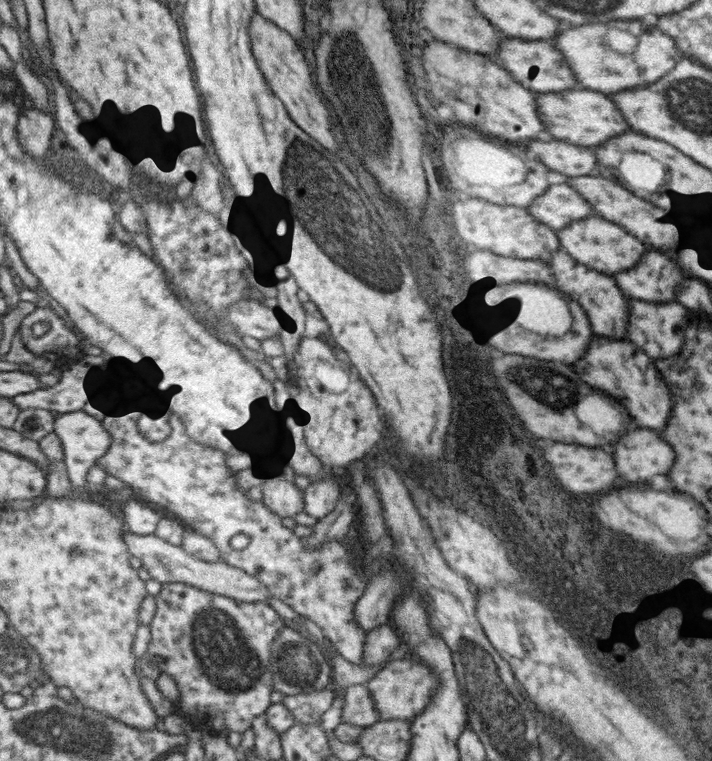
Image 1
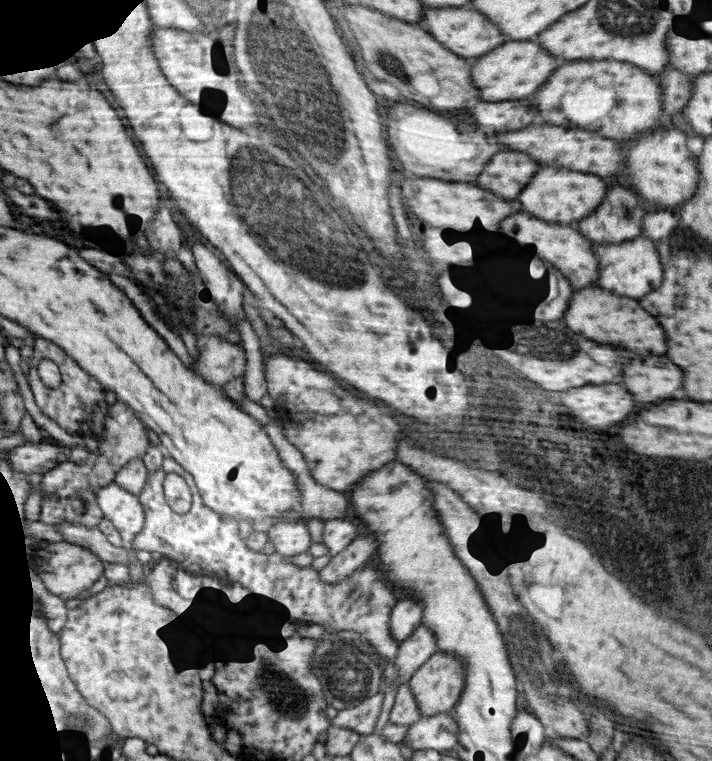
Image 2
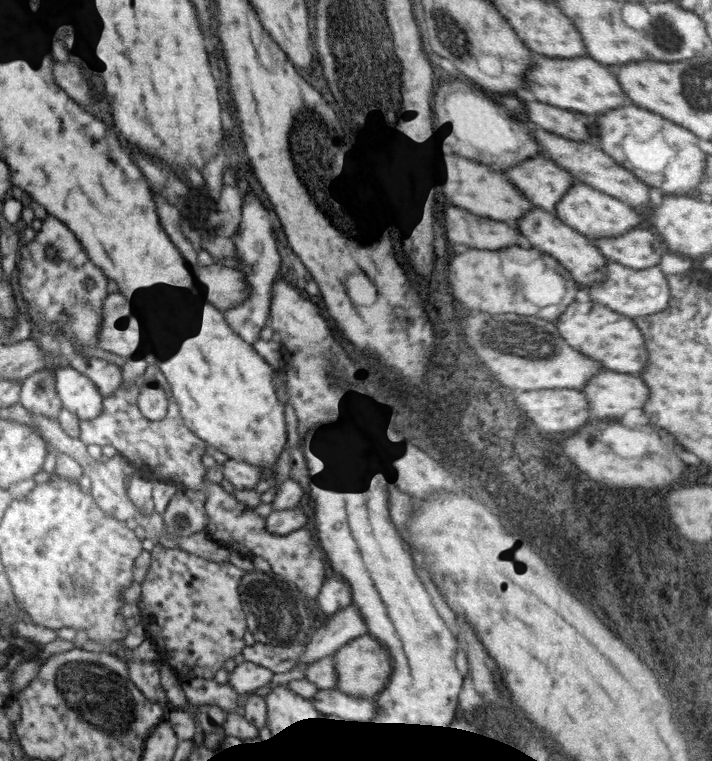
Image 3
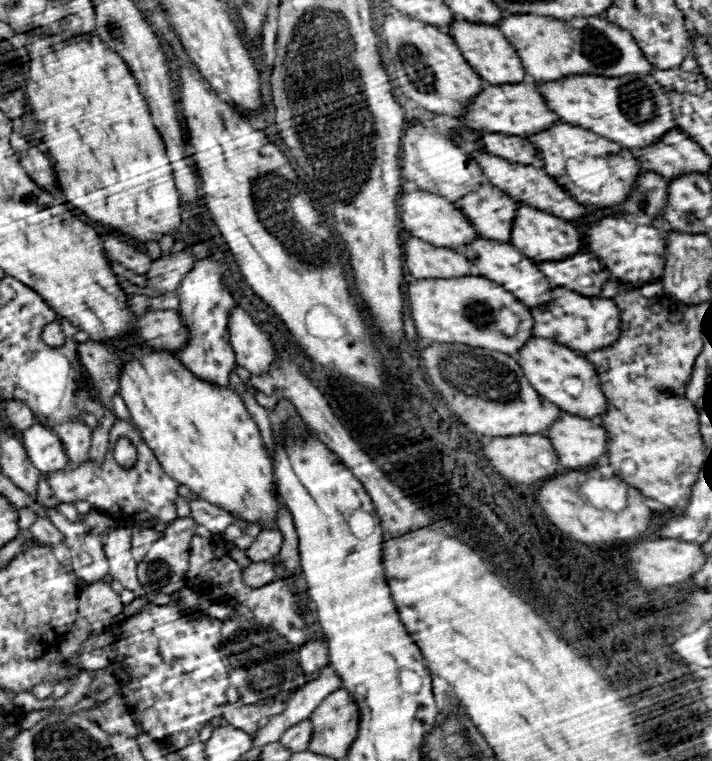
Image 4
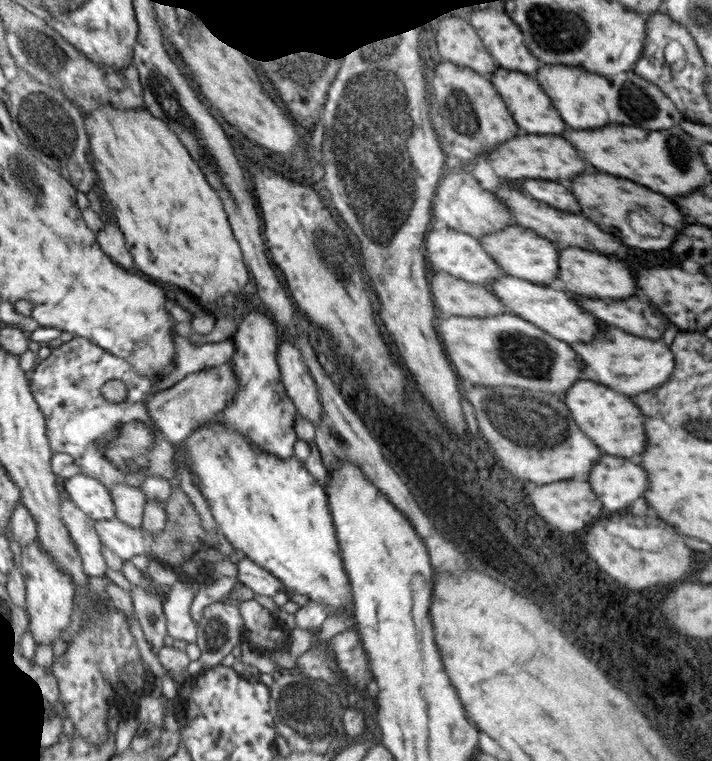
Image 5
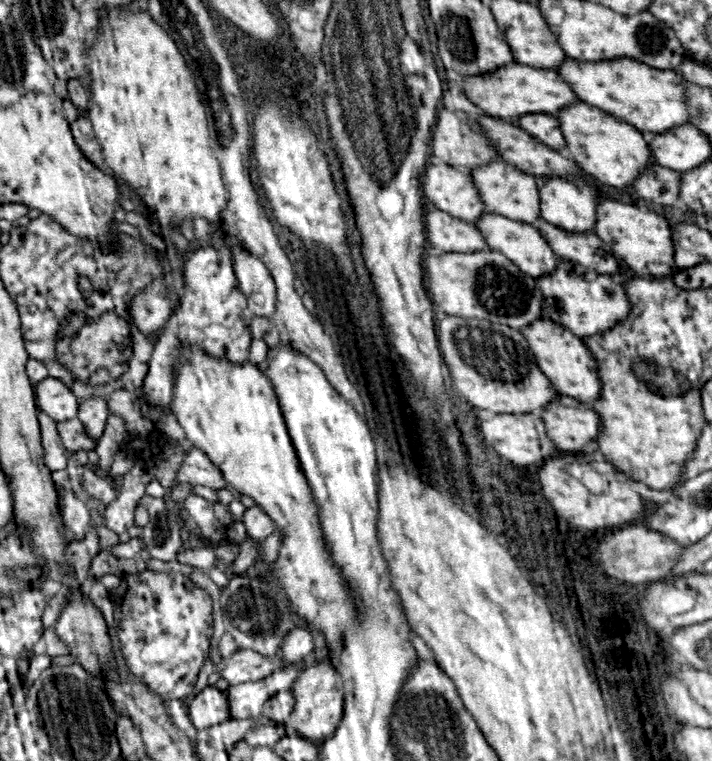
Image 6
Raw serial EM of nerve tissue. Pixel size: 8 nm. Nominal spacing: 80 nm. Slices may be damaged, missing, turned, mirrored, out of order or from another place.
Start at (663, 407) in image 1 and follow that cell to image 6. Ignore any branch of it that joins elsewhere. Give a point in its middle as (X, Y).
(560, 355)

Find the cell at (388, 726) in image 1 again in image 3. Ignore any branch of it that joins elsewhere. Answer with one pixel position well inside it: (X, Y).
(354, 709)

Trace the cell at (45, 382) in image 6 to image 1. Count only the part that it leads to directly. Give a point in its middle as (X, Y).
(84, 442)

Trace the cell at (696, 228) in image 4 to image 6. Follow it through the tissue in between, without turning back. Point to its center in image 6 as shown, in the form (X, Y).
(705, 190)

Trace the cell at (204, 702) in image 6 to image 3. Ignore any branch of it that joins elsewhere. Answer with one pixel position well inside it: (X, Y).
(247, 677)

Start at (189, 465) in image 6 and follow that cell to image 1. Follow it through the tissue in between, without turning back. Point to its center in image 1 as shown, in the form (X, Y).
(281, 497)

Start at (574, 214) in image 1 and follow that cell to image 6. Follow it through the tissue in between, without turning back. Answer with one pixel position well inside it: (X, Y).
(506, 190)

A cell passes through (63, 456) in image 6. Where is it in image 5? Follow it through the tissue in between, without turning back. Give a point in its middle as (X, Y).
(88, 545)

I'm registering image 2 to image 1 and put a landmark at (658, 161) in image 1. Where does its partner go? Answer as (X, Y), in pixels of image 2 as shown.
(606, 82)

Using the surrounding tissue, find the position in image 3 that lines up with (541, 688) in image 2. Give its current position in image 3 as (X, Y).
(485, 693)

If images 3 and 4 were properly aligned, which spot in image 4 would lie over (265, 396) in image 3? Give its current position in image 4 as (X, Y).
(239, 431)

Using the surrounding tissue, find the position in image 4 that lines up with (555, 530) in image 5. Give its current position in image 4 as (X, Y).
(500, 481)

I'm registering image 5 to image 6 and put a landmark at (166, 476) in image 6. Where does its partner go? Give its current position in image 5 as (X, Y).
(214, 583)

